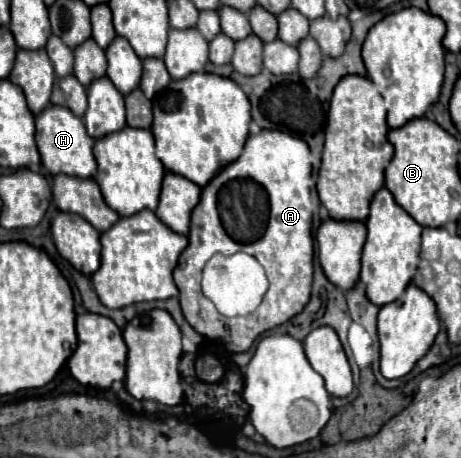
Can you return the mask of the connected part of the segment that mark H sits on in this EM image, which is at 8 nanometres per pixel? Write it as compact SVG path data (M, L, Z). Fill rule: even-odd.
M49 105L41 113L35 115L35 141L39 147L39 155L43 167L51 173L65 173L75 177L93 177L97 171L97 161L93 157L93 139L85 131L85 123L81 117L73 115L69 107Z

